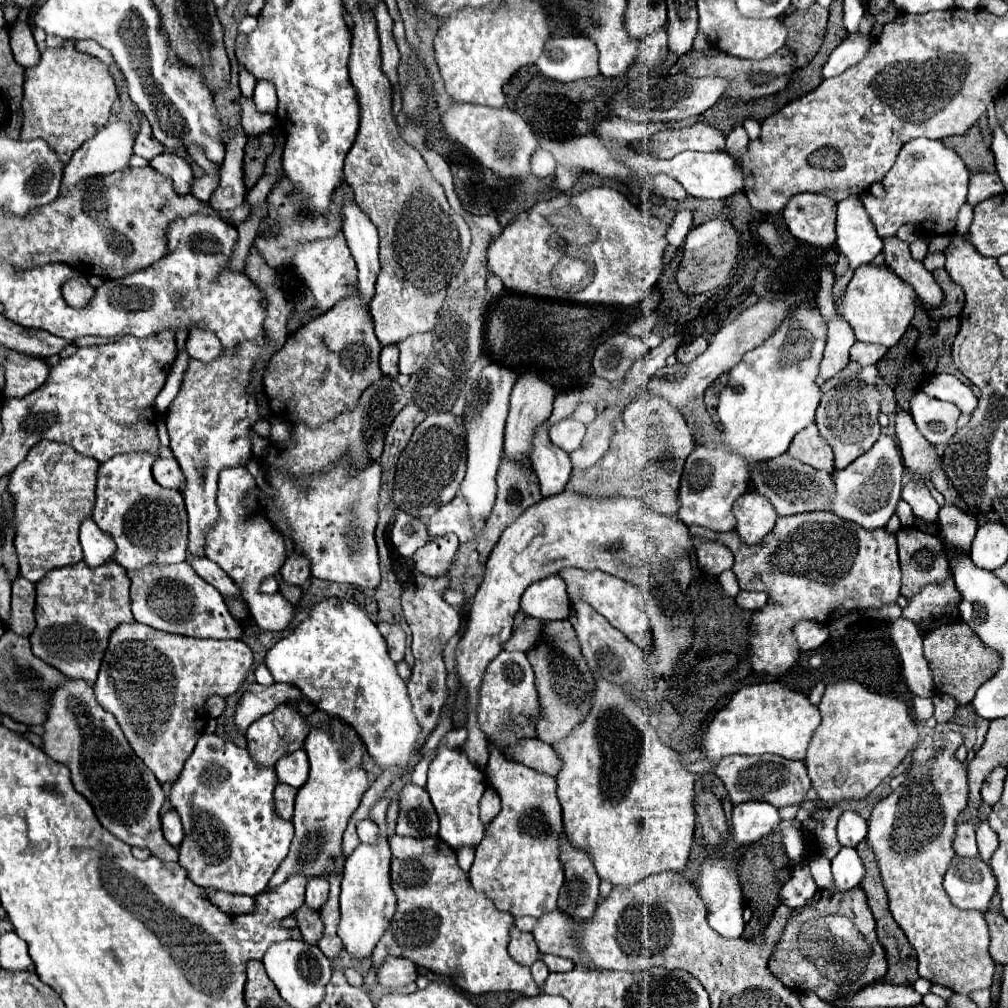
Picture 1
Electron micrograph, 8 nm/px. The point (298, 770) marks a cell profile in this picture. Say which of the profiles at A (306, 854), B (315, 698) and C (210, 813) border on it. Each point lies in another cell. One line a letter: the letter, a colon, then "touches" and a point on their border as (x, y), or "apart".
A: touches (309, 769)
B: apart
C: touches (276, 775)

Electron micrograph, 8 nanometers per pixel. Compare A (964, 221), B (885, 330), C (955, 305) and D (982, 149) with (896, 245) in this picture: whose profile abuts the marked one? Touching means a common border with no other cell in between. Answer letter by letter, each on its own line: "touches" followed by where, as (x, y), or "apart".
A: apart
B: touches (902, 279)
C: touches (942, 291)
D: apart

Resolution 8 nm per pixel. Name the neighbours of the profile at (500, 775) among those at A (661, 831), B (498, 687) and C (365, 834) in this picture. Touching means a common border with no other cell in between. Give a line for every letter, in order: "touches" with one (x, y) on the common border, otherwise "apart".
A: touches (559, 804)
B: touches (499, 747)
C: apart

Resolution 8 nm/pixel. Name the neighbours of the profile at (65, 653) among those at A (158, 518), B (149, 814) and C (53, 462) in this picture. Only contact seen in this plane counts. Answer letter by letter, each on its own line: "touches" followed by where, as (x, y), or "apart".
A: touches (120, 564)
B: touches (82, 679)
C: touches (56, 568)

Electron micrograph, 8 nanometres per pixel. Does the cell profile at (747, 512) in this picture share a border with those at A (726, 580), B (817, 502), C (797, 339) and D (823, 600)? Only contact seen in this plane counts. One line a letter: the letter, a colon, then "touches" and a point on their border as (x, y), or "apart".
A: apart
B: touches (768, 501)
C: touches (732, 510)
D: touches (755, 543)

